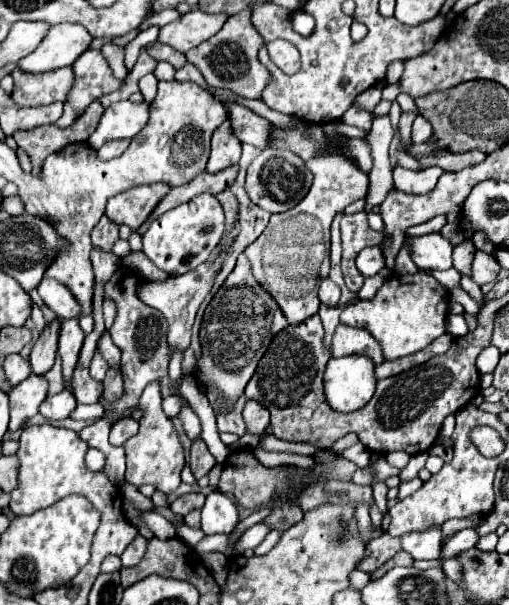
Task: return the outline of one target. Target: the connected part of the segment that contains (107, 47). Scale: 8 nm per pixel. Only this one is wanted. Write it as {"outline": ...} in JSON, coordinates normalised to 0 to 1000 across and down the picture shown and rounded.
{"outline":[[[212,69],[200,76],[200,89],[212,99],[212,109],[220,112],[224,129],[248,129],[251,126],[251,116],[244,109],[244,79]]]}

